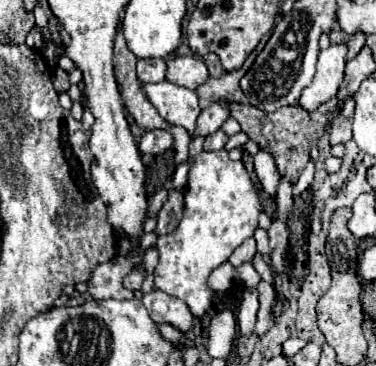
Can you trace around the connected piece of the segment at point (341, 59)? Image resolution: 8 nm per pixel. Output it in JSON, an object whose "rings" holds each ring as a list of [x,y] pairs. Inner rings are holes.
{"rings":[[[344,43],[330,45],[328,49],[320,51],[316,75],[312,83],[302,91],[300,107],[304,107],[306,111],[314,111],[318,105],[330,101],[338,93],[338,87],[344,81],[346,53],[348,47]]]}

